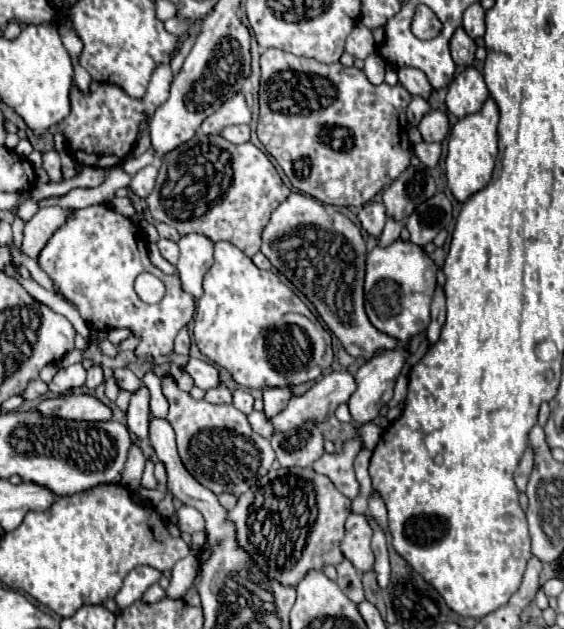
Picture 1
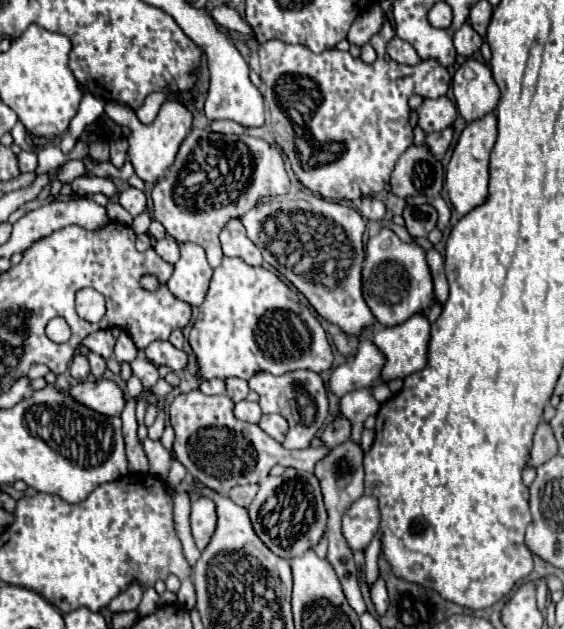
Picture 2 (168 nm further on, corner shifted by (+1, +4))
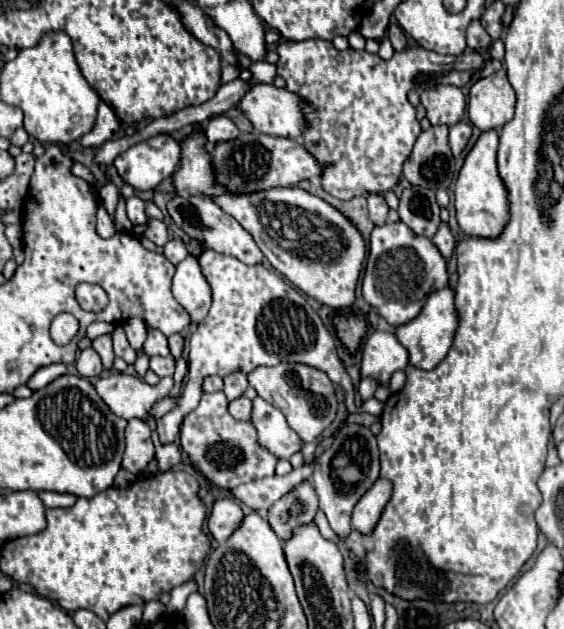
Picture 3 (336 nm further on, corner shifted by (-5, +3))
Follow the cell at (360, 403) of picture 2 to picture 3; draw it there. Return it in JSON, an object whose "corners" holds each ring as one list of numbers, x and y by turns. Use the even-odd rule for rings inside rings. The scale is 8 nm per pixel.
{"corners":[[371,377,361,379,361,385,359,385,361,399,363,399,363,401,365,401,365,399,371,399,371,397,373,397,373,393,377,391,377,387,379,387,379,381,375,381,375,379,371,379]]}

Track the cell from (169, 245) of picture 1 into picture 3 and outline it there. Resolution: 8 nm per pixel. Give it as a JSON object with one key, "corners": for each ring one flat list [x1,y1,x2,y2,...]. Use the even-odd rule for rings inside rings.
{"corners":[[171,239,171,241,167,241,167,245,165,245,165,257,167,257,173,265,181,263,187,255,189,255,187,245,185,245,181,239]]}

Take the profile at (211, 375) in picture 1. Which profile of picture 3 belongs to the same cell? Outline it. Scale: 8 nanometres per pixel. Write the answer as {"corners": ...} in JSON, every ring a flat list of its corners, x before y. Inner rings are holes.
{"corners":[[149,329,147,331,147,341,143,345,143,351,149,355,169,355,169,347,167,347,167,337,163,333,159,333,157,329]]}

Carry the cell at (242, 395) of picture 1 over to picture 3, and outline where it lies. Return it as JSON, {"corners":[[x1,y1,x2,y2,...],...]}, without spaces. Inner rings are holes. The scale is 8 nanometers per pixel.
{"corners":[[229,373,225,379,225,387,223,387,223,393,227,395,227,399,237,399,243,395,243,391,247,389,247,377,243,373]]}

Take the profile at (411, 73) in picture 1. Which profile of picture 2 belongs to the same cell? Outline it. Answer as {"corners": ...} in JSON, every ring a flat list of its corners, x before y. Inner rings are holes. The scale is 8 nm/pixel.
{"corners":[[397,36,387,44,387,54,391,56,391,60,395,60,399,64,407,64,407,66,413,66,413,64,421,62,415,48,409,42,405,42,405,40,397,38]]}

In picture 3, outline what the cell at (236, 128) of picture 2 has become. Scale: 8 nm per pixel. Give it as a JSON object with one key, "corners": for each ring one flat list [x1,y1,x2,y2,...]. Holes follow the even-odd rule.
{"corners":[[219,115,219,117,211,117,211,121,205,125,205,133,211,143,219,143,219,141,237,139,239,129,231,119,227,119,225,115]]}

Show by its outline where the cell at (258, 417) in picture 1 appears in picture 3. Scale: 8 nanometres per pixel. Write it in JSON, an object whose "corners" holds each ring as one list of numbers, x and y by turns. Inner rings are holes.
{"corners":[[237,397,235,401,229,401,227,411,231,413,231,417,241,419,241,421,249,421,251,417,251,401,247,397]]}

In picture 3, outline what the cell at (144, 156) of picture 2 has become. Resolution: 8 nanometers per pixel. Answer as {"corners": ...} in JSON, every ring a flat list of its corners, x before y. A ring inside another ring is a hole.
{"corners":[[155,135,121,153,113,165,119,177,139,191,155,189,177,169,181,155,179,143,169,135]]}

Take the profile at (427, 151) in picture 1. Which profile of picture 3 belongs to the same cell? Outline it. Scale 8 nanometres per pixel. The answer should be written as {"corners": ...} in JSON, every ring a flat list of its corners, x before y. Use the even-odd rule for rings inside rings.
{"corners":[[459,121,457,125,451,127,451,133,449,133,449,145,451,145,455,157,459,157,459,155,463,153,463,149,467,147,467,143,469,143,469,139,471,139,471,133,473,133,471,125,461,123,461,121]]}

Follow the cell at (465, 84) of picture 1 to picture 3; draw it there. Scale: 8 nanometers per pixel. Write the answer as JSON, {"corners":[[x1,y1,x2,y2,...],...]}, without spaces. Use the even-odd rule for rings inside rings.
{"corners":[[501,69,493,77,477,79,469,93,469,119,481,131,501,129,513,117,515,91,507,81,507,71]]}

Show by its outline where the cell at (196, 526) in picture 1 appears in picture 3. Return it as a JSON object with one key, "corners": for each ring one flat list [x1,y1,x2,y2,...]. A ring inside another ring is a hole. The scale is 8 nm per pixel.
{"corners":[[217,499,211,509,211,515,207,519,213,539,217,543,225,543,231,537,231,533,241,525,243,517,245,517,245,513,239,503,231,501,231,499]]}

